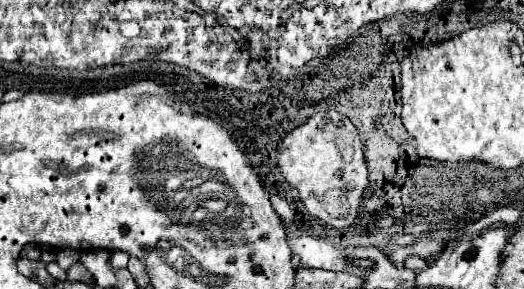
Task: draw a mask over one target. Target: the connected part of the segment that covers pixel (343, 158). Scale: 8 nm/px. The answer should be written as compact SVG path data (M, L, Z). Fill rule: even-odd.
M317 113L305 125L293 129L279 149L279 169L295 187L307 211L335 229L347 229L359 215L363 191L369 185L363 163L361 139L355 125L341 113Z

